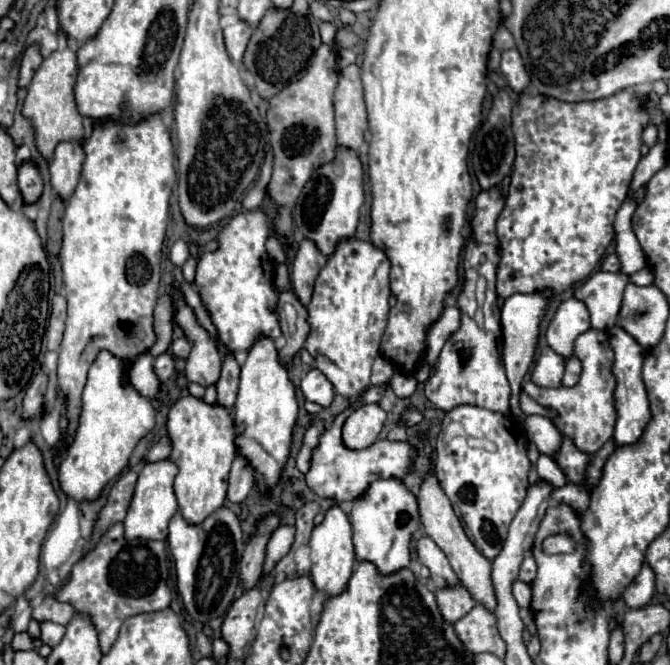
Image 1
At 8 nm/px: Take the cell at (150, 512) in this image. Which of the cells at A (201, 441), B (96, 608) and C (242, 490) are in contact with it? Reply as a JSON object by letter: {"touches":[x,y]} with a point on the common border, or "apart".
{"A":{"touches":[174,480]},"B":{"touches":[137,539]},"C":"apart"}

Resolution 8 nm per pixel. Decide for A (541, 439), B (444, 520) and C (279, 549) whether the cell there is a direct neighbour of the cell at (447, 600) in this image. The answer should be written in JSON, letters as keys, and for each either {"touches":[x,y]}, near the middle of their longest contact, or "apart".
{"A":"apart","B":{"touches":[467,591]},"C":"apart"}

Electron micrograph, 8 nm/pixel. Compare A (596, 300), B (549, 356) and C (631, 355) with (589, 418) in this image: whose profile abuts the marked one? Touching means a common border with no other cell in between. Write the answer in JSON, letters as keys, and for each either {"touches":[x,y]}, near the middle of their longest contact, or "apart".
{"A":{"touches":[596,329]},"B":{"touches":[544,386]},"C":{"touches":[613,389]}}

